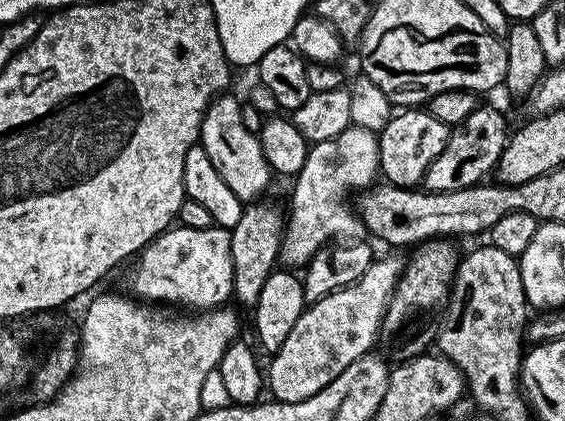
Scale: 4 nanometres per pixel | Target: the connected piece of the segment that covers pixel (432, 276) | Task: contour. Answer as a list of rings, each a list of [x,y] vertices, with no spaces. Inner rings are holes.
[[[436,238],[425,240],[414,249],[415,252],[406,261],[404,270],[399,276],[399,281],[395,287],[395,292],[391,296],[391,301],[387,307],[387,312],[383,315],[382,335],[387,336],[387,344],[399,355],[400,361],[412,360],[415,356],[422,356],[428,351],[427,348],[436,343],[441,317],[451,298],[451,281],[455,279],[455,271],[459,269],[461,252],[454,248],[452,241],[447,238]]]

